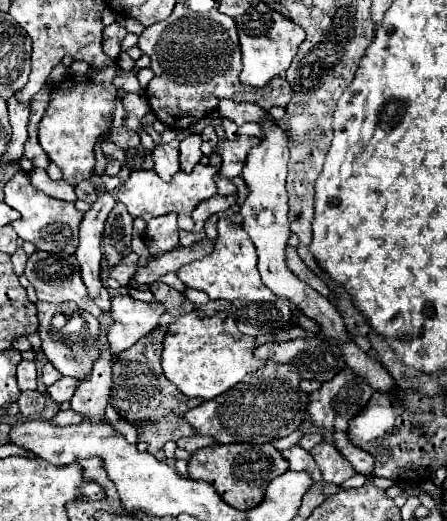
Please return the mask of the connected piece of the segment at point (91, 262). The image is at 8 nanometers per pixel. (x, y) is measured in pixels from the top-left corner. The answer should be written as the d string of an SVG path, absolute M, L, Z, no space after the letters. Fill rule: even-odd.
M109 192L99 194L97 202L91 204L91 210L81 220L79 246L75 252L75 256L81 264L81 276L89 290L89 296L103 312L111 310L111 296L99 278L101 258L103 258L101 234L105 228L105 218L109 216L109 210L113 210L113 206L115 206L115 198Z

